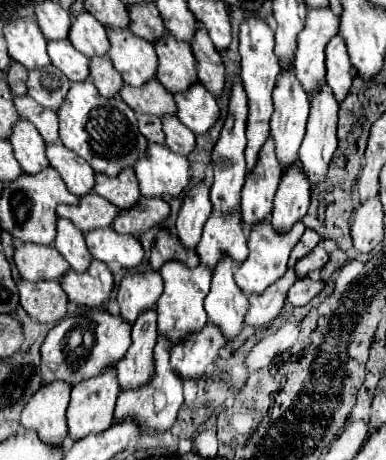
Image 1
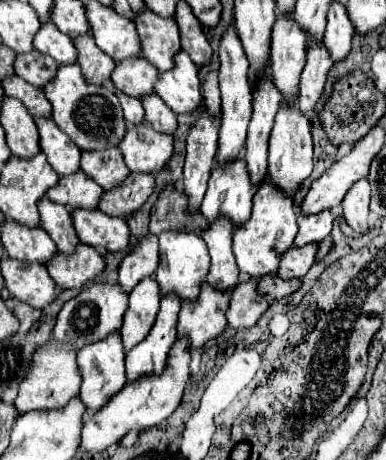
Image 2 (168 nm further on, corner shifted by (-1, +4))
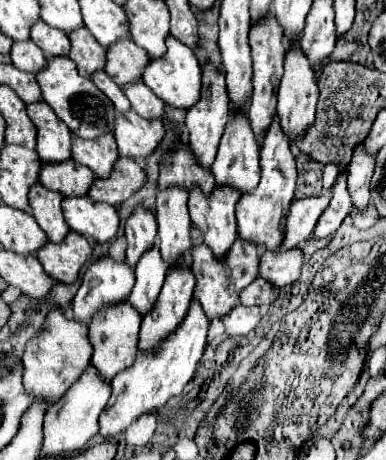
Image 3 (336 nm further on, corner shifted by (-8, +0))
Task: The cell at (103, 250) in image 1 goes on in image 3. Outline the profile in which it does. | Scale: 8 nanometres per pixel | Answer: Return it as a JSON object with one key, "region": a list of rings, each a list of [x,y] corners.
{"region":[[[64,196],[62,212],[68,226],[92,242],[108,242],[116,236],[120,226],[114,206],[94,202],[88,196]]]}

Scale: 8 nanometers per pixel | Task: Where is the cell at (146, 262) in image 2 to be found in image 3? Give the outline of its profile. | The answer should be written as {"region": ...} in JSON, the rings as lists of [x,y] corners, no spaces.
{"region":[[[136,208],[124,226],[126,238],[128,238],[128,250],[126,250],[126,262],[134,268],[138,258],[154,244],[154,238],[158,234],[156,216],[150,210]]]}

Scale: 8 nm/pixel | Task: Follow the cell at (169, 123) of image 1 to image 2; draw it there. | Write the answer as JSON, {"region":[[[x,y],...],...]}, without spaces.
{"region":[[[149,94],[141,102],[145,106],[147,122],[155,130],[159,130],[163,134],[175,134],[177,132],[177,116],[169,110],[169,106],[165,106],[165,102],[157,94],[153,94],[153,96]]]}

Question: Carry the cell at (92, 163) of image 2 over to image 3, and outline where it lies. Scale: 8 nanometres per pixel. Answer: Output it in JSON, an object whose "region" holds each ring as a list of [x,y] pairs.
{"region":[[[106,132],[94,140],[84,140],[72,134],[72,158],[88,166],[98,178],[108,176],[108,170],[112,170],[112,162],[116,162],[118,156],[112,132]]]}

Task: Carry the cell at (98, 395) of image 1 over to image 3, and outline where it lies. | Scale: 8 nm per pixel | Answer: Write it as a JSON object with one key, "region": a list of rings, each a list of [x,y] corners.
{"region":[[[128,300],[118,302],[118,304],[108,304],[102,310],[98,310],[96,316],[92,318],[90,322],[90,342],[94,344],[92,362],[106,380],[112,380],[120,370],[124,370],[124,366],[132,364],[132,358],[138,346],[140,320],[142,316],[138,314],[138,310],[132,308]]]}

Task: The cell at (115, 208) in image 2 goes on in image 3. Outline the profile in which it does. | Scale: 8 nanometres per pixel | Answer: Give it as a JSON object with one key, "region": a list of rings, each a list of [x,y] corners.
{"region":[[[120,156],[108,178],[96,178],[92,182],[88,196],[96,202],[108,202],[114,208],[120,206],[126,198],[130,198],[142,184],[146,182],[146,174],[134,158]]]}

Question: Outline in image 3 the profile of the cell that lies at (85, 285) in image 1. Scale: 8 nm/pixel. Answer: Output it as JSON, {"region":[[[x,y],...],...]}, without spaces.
{"region":[[[70,230],[60,244],[46,242],[36,256],[54,280],[72,284],[78,278],[80,268],[92,258],[92,244],[78,232]]]}

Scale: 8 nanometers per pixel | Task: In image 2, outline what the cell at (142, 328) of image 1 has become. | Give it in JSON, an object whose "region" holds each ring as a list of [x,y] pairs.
{"region":[[[145,278],[133,294],[129,294],[129,308],[125,312],[125,326],[121,330],[121,340],[125,352],[135,348],[153,328],[159,312],[161,292],[157,290],[155,278]]]}

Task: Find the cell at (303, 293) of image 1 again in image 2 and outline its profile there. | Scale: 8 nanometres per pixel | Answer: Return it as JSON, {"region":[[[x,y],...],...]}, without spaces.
{"region":[[[269,274],[269,278],[261,278],[261,280],[259,280],[259,286],[261,286],[261,292],[263,292],[263,294],[267,294],[267,296],[271,294],[271,298],[281,300],[281,298],[291,296],[291,294],[301,286],[301,280],[299,280],[299,278],[283,280],[283,278],[279,278],[277,274]]]}

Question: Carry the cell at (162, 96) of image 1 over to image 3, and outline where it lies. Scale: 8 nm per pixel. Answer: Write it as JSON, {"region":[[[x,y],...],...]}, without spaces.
{"region":[[[120,38],[106,48],[104,72],[118,86],[138,82],[140,72],[144,70],[146,64],[148,64],[148,54],[128,38]]]}

